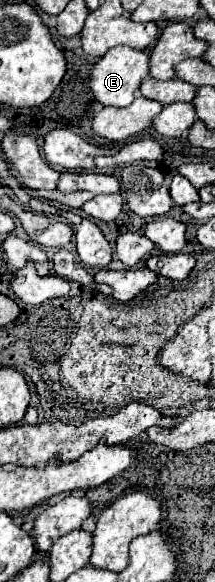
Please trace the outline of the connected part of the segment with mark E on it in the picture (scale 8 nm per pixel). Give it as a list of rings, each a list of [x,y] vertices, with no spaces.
[[[115,46],[105,52],[105,56],[89,72],[89,88],[97,102],[103,106],[125,108],[135,100],[135,92],[141,86],[141,80],[149,76],[149,56],[143,50],[133,50],[129,46]]]

